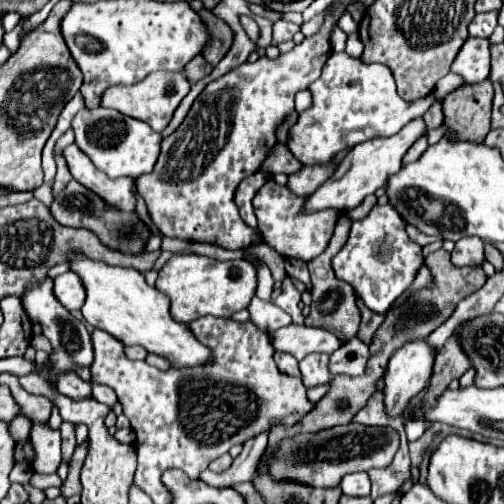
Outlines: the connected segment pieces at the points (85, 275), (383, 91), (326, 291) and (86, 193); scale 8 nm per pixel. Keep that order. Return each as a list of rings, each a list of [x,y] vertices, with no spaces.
[[[71,250],[67,262],[69,270],[79,274],[81,282],[85,284],[87,298],[85,304],[81,306],[81,314],[93,328],[109,332],[127,346],[141,344],[149,352],[169,358],[173,368],[199,366],[203,362],[209,362],[211,350],[205,348],[201,342],[197,342],[189,326],[179,324],[171,318],[169,298],[161,294],[157,288],[149,286],[141,272],[137,272],[135,268],[111,266],[101,260],[91,260],[75,250]]]
[[[331,54],[321,78],[309,86],[309,92],[313,102],[307,110],[299,112],[287,138],[287,148],[303,164],[325,164],[345,148],[377,136],[393,136],[409,120],[423,116],[435,102],[433,94],[415,102],[401,100],[387,66],[365,64],[349,54]]]
[[[341,216],[339,222],[337,222],[337,228],[335,228],[335,234],[329,242],[329,246],[325,251],[317,256],[315,260],[309,262],[309,272],[311,272],[311,284],[313,284],[313,290],[311,290],[311,296],[313,296],[313,302],[311,302],[311,312],[309,316],[305,318],[305,326],[315,326],[315,328],[323,328],[331,334],[335,334],[343,344],[349,342],[355,334],[357,334],[357,328],[359,328],[359,308],[355,304],[355,290],[347,284],[347,282],[341,282],[339,278],[335,278],[333,274],[333,268],[331,267],[332,258],[345,246],[347,242],[347,236],[349,236],[349,230],[351,230],[351,220],[349,216]]]
[[[71,180],[57,196],[53,196],[49,210],[59,224],[71,226],[71,228],[87,228],[95,232],[107,248],[119,250],[123,254],[141,254],[145,250],[147,240],[151,238],[151,228],[137,216],[137,212],[125,214],[123,210],[109,206],[103,198],[97,198],[97,194],[93,194],[91,190],[87,190],[75,180]]]

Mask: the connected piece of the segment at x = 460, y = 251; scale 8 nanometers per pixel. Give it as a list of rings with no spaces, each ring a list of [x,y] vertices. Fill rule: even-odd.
[[[477,236],[461,238],[455,244],[455,250],[451,252],[451,262],[459,268],[463,268],[463,266],[481,266],[483,260],[485,260],[483,240],[477,238]]]

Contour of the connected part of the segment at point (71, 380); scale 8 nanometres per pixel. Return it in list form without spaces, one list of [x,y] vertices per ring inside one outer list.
[[[63,374],[57,380],[57,390],[71,400],[85,400],[93,396],[89,382],[85,382],[83,378],[77,378],[77,374]]]

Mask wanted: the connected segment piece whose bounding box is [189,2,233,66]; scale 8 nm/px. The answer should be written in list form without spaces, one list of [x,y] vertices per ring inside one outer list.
[[[189,2],[189,6],[201,16],[201,22],[205,22],[205,26],[207,26],[207,30],[211,34],[211,40],[207,42],[207,46],[205,46],[205,50],[201,54],[205,56],[207,62],[211,62],[215,66],[225,56],[225,52],[231,48],[233,34],[229,30],[229,26],[223,20],[215,18],[213,12],[209,12],[201,2]]]

